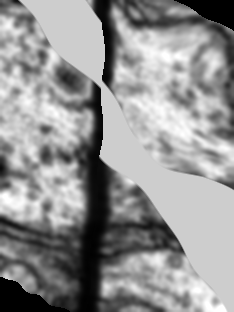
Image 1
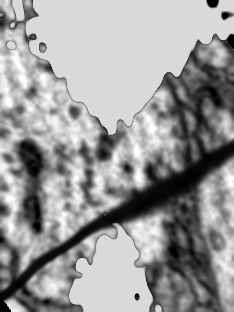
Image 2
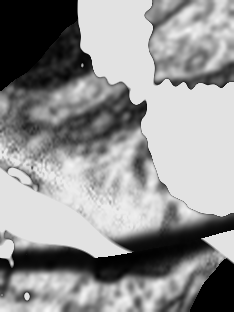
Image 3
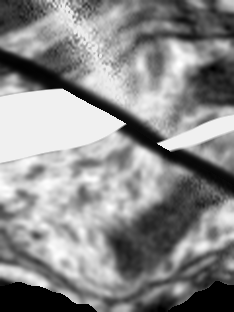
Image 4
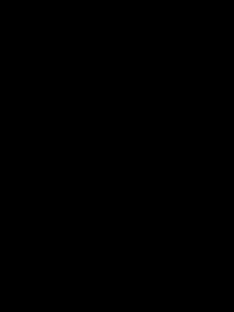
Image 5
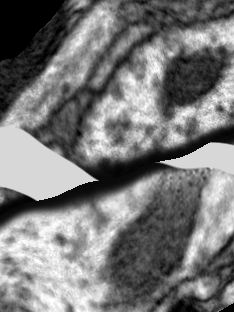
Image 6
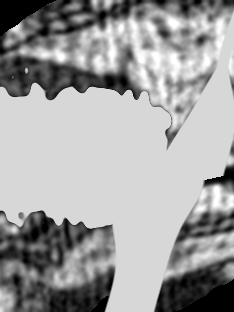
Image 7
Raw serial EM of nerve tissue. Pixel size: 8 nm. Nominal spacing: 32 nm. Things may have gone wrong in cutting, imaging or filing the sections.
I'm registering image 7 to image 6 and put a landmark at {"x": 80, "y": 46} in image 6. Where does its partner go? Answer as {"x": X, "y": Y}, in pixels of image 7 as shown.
{"x": 199, "y": 254}

